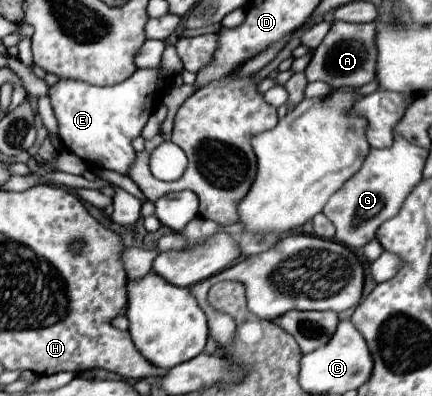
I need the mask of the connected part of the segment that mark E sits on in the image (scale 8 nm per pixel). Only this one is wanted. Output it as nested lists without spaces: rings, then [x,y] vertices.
[[[138,69],[120,85],[110,87],[92,87],[82,81],[60,79],[50,87],[50,101],[58,119],[60,139],[86,163],[126,175],[136,155],[132,139],[142,133],[148,117],[152,115],[152,105],[156,107],[158,103],[158,91],[158,69]]]

